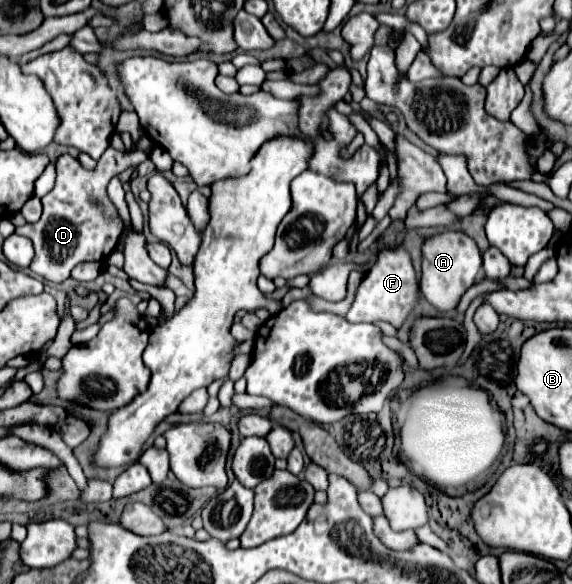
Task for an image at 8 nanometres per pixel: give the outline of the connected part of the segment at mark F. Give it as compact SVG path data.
M394 248L380 252L376 264L366 272L358 294L352 302L350 312L346 314L348 322L390 322L392 326L400 326L404 320L414 316L414 302L418 298L418 286L416 286L416 272L412 268L410 256L404 248Z

